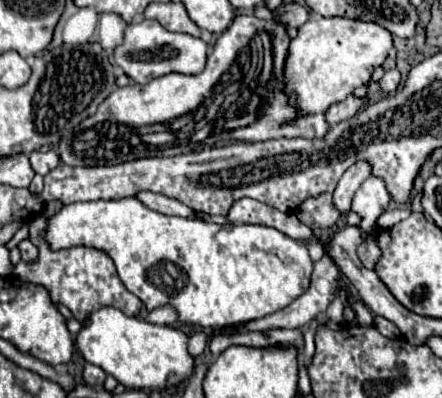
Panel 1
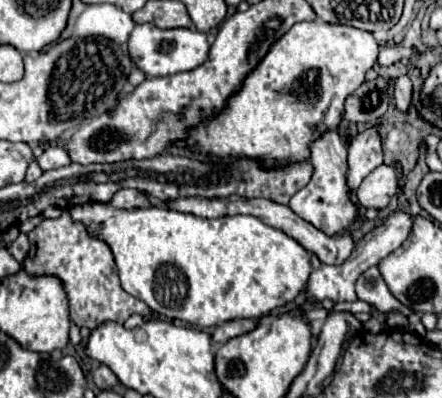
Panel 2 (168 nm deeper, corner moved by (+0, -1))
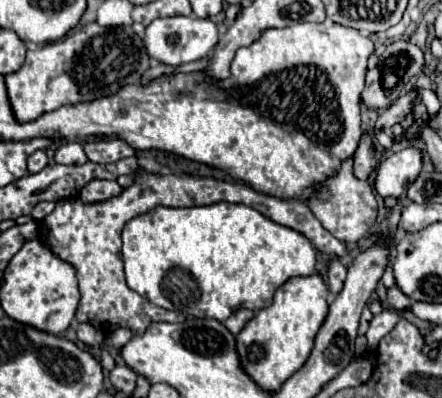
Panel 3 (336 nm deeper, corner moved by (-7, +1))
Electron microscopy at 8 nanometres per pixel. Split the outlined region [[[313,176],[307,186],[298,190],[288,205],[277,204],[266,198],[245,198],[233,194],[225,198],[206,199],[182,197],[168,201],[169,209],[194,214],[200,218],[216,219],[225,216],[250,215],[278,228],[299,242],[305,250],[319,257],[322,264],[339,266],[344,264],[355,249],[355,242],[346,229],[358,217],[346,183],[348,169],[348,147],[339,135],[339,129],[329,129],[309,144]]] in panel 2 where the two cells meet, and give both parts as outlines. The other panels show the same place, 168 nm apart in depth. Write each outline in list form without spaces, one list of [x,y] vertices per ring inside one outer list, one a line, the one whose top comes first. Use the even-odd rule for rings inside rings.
[[[329,129],[309,144],[310,159],[313,163],[313,176],[307,186],[298,190],[289,200],[288,206],[297,216],[307,220],[317,230],[327,236],[344,233],[358,217],[346,183],[348,169],[348,147],[339,135],[339,129]]]
[[[233,194],[225,198],[213,198],[206,199],[201,197],[182,197],[178,200],[168,201],[169,209],[176,212],[183,212],[188,214],[194,214],[200,218],[216,219],[225,216],[237,216],[237,215],[250,215],[255,218],[261,219],[261,221],[268,224],[273,228],[278,228],[290,236],[296,242],[299,242],[305,250],[309,253],[313,253],[319,257],[322,264],[339,266],[344,264],[348,257],[351,257],[351,253],[355,249],[355,242],[352,236],[347,231],[339,233],[333,236],[327,236],[321,230],[317,230],[315,226],[312,226],[307,220],[297,216],[288,205],[277,204],[266,198],[245,198],[244,196],[237,196]]]

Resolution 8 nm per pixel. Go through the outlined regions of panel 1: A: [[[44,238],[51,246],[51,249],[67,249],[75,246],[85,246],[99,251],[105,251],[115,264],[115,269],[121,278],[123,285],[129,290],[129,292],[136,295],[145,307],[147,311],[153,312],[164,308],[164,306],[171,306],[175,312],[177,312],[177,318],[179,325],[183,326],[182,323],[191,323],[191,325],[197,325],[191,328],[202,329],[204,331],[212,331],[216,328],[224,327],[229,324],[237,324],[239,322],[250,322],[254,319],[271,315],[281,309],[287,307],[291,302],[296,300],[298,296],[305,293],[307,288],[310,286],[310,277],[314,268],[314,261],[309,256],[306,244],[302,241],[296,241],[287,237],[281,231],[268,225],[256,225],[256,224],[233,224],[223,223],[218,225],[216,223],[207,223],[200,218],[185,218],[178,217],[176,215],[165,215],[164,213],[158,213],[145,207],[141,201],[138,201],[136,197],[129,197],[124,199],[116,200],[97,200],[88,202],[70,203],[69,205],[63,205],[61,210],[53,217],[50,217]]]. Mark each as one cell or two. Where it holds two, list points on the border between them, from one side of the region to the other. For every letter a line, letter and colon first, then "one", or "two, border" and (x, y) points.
A: one

